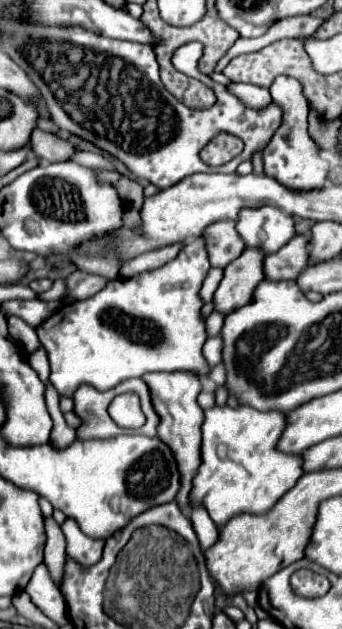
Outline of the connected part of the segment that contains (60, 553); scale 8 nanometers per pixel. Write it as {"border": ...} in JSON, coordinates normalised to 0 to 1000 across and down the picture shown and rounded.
{"border":[[[155,820],[132,824],[132,849],[137,849],[132,897],[137,897],[155,922],[173,928],[178,916],[184,916],[184,893],[190,893],[190,852]]]}

